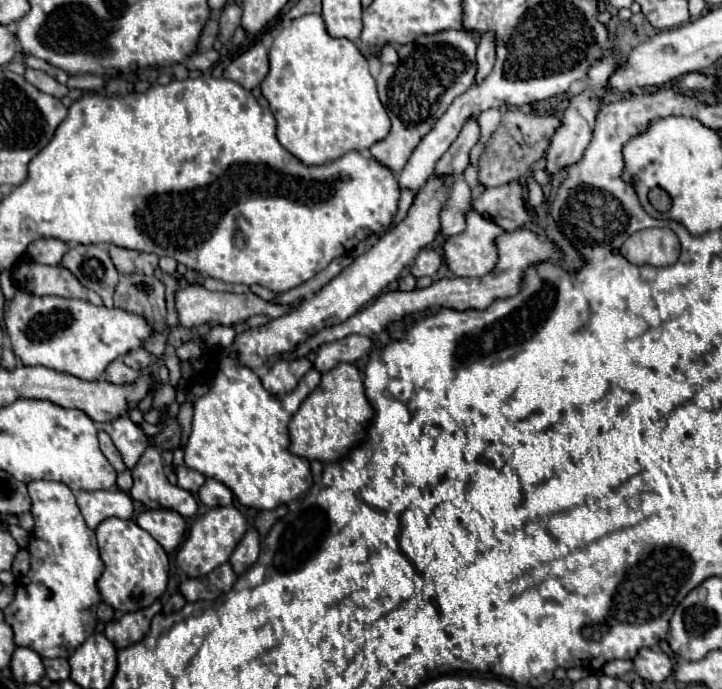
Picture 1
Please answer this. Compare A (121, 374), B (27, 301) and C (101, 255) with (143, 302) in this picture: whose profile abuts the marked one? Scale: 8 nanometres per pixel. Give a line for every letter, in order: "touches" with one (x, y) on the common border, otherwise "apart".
A: apart
B: touches (137, 313)
C: touches (113, 290)

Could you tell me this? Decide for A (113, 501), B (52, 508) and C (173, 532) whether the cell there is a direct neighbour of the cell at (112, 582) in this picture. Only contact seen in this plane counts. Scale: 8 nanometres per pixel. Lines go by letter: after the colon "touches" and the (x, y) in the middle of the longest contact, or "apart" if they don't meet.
A: touches (110, 517)
B: touches (103, 565)
C: touches (151, 537)

